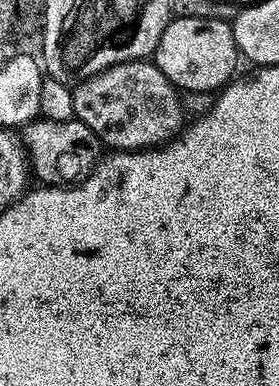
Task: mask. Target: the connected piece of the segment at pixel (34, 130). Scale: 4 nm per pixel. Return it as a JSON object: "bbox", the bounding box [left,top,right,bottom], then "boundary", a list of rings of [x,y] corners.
{"bbox":[23,117,103,185],"boundary":[[[40,117],[23,128],[25,150],[29,152],[29,165],[34,176],[37,175],[45,185],[76,185],[93,172],[103,158],[103,144],[100,137],[83,121],[76,117],[67,121],[51,121]]]}

